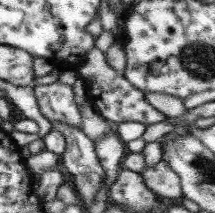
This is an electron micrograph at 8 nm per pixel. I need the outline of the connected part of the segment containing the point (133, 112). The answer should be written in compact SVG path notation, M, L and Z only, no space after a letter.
M94 46L91 52L85 55L85 60L78 68L80 78L90 81L90 98L95 101L95 107L100 115L107 121L115 123L121 122L141 122L142 124L156 124L162 122L167 117L158 112L154 106L146 100L145 93L132 86L126 77L117 76L116 72L106 62L105 54L98 47Z

